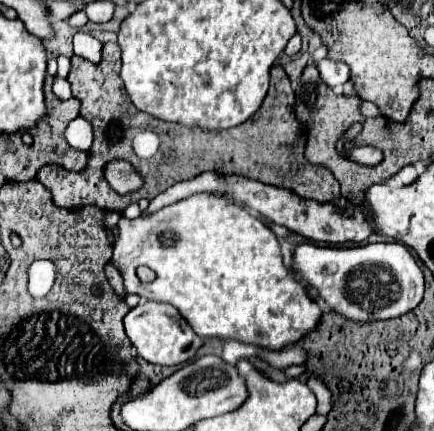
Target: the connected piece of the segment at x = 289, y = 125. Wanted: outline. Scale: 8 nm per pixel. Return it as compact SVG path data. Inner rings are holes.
M115 42L103 44L103 56L99 64L75 54L71 56L71 72L67 80L73 88L73 96L81 100L81 116L91 122L95 138L87 152L89 160L85 170L69 172L59 164L47 164L39 170L39 182L51 192L57 206L73 210L95 204L103 210L123 212L131 202L137 202L139 198L151 200L175 182L195 178L203 172L243 174L265 184L289 188L301 198L313 198L319 202L339 198L339 182L333 178L333 174L323 166L309 164L303 156L301 124L293 112L295 94L291 80L281 66L271 68L271 86L267 98L263 100L263 112L257 112L247 122L223 132L187 130L187 126L169 124L139 112L123 88L119 70L121 50ZM113 158L123 158L133 164L143 178L143 186L139 190L121 196L107 184L103 168Z

